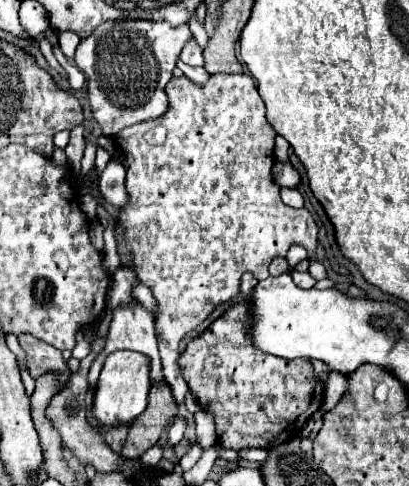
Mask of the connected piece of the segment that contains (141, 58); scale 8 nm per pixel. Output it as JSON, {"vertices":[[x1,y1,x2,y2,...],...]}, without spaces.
{"vertices":[[112,21,102,23,86,41,80,41,76,49,76,65,86,75,86,91,92,107,94,119,100,123,102,133,108,137,114,137,120,129,128,125,136,125,146,119,156,119,168,109,168,97,166,97,166,83,172,79,172,71,176,67,178,55,186,41,192,37,188,25,170,27,166,21]]}

